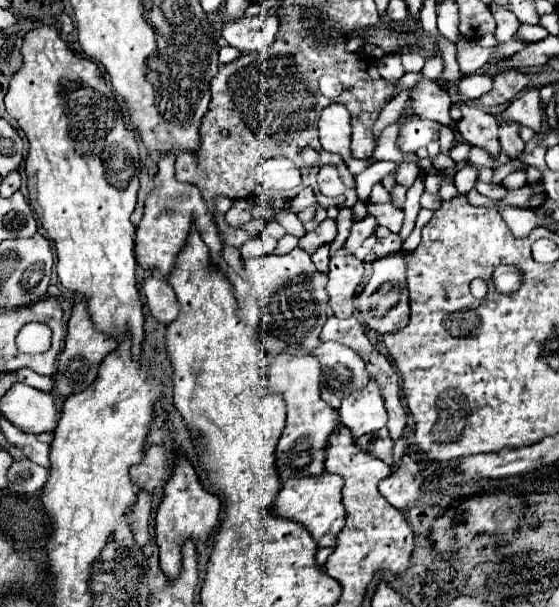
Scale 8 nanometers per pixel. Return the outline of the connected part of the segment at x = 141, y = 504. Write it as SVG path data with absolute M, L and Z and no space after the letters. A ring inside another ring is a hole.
M140 491L136 497L136 503L130 509L130 519L132 519L132 531L134 539L140 547L144 547L150 541L148 535L148 521L150 521L150 511L152 511L152 495L146 491Z

